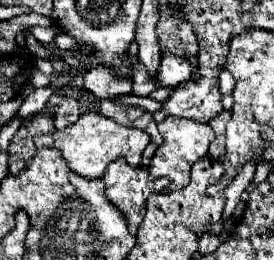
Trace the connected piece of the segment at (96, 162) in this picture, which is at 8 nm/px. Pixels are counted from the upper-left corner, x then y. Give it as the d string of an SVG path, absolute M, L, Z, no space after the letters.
M94 111L80 115L80 119L72 125L68 125L62 131L52 131L48 135L36 135L34 139L38 149L60 149L66 165L70 171L84 179L100 179L106 171L106 167L114 161L124 157L130 167L140 167L142 151L150 143L148 135L140 129L120 127L120 123L112 123L112 119L104 119L104 115L96 115Z

